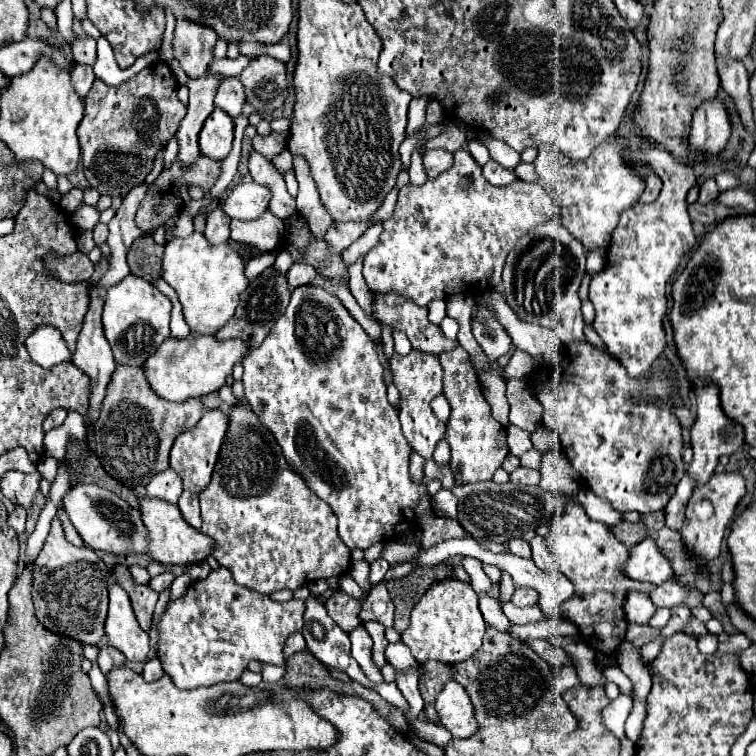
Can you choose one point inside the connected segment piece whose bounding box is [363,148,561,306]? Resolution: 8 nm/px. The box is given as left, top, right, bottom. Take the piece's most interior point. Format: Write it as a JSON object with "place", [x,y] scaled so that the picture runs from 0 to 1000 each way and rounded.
{"place":[598,310]}

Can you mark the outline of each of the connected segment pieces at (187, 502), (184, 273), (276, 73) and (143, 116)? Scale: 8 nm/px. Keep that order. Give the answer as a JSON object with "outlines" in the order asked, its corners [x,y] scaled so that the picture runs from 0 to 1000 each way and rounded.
{"outlines":[[[[284,540],[284,542],[274,542],[271,550],[263,556],[263,561],[242,574],[234,577],[229,593],[226,593],[226,619],[239,630],[242,635],[242,653],[234,664],[234,669],[239,672],[239,680],[245,683],[245,688],[255,696],[255,698],[266,698],[266,677],[263,677],[263,653],[269,651],[269,646],[276,643],[284,614],[287,614],[287,603],[290,595],[300,579],[303,571],[303,548]]],[[[266,307],[221,320],[216,339],[216,370],[234,384],[250,434],[266,442],[279,442],[298,431],[316,405],[319,389],[329,378],[324,365],[324,341],[303,320],[295,325],[276,323]]],[[[358,74],[337,77],[319,95],[319,108],[324,111],[327,135],[340,148],[361,148],[377,138],[377,130],[382,130],[380,85]]],[[[206,82],[160,114],[126,106],[112,130],[112,153],[102,180],[120,249],[142,259],[165,259],[197,230],[208,198],[234,175],[247,143],[234,130],[234,106],[224,85]]]]}

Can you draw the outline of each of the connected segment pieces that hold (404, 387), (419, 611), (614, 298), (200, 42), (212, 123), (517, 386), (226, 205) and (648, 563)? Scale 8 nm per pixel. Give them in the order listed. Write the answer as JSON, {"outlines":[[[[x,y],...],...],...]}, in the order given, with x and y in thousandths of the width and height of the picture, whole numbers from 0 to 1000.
{"outlines":[[[[544,463],[538,471],[528,471],[525,466],[520,466],[517,487],[520,487],[520,505],[530,519],[528,553],[533,574],[549,598],[554,598],[560,606],[570,606],[578,585],[589,574],[589,561],[583,561],[570,542],[570,529],[586,519],[586,487],[581,481],[581,474],[575,468],[554,463]]],[[[591,765],[567,775],[560,791],[544,810],[544,825],[530,839],[533,852],[544,860],[552,876],[562,873],[583,873],[583,876],[612,876],[626,868],[636,857],[639,839],[644,825],[634,807],[631,783],[623,778],[620,770],[610,770],[604,765]]],[[[877,193],[856,198],[853,204],[840,204],[837,214],[861,220],[877,238],[877,251],[866,267],[843,267],[824,278],[803,331],[800,354],[782,370],[779,397],[787,405],[787,439],[795,444],[803,463],[821,476],[832,497],[848,500],[861,489],[864,476],[882,455],[877,437],[877,418],[882,413],[882,370],[919,323],[906,259],[911,249],[922,243],[922,233],[914,217],[898,214]]],[[[237,26],[231,37],[229,66],[231,77],[239,82],[239,90],[250,103],[266,103],[274,98],[282,74],[287,45],[279,37],[266,32]]],[[[284,143],[279,153],[271,159],[269,172],[263,175],[266,204],[284,212],[295,212],[306,201],[308,172],[311,172],[308,156],[298,146]]],[[[671,503],[671,529],[676,537],[673,558],[697,571],[708,571],[716,563],[716,534],[702,526],[702,511],[692,503]]],[[[329,238],[324,243],[313,243],[300,257],[300,265],[292,267],[292,272],[300,280],[300,286],[306,286],[306,288],[337,291],[348,280],[356,278],[358,262],[361,262],[361,257],[358,257],[356,246]]],[[[853,712],[832,730],[827,762],[837,767],[874,772],[890,765],[890,749],[885,746],[885,738],[869,725],[869,717],[864,712]]]]}

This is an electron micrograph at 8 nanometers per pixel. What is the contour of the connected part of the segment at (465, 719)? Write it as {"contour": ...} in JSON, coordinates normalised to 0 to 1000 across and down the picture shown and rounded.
{"contour":[[[602,899],[591,902],[578,921],[575,937],[583,947],[583,958],[599,971],[599,976],[620,976],[631,968],[628,937],[618,915]]]}

